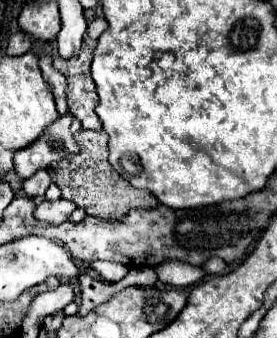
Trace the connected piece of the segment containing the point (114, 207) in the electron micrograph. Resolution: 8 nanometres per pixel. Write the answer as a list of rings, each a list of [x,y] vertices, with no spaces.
[[[79,130],[75,134],[79,152],[61,158],[49,166],[49,176],[63,192],[63,198],[75,202],[79,208],[85,208],[89,216],[99,218],[123,218],[131,208],[155,208],[159,202],[147,190],[133,188],[125,178],[121,178],[107,160],[107,140],[109,136],[99,130]]]

